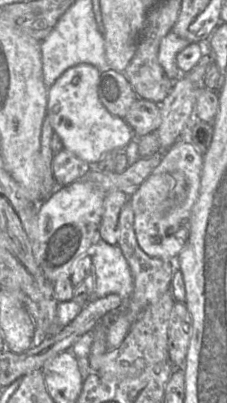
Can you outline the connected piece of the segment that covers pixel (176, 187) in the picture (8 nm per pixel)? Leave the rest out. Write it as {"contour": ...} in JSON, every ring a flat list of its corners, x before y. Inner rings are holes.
{"contour":[[187,138,180,139,165,151,160,163,129,196,134,212,134,230,141,249,152,258,175,261,183,250,190,231,191,209,199,196,203,154]]}

